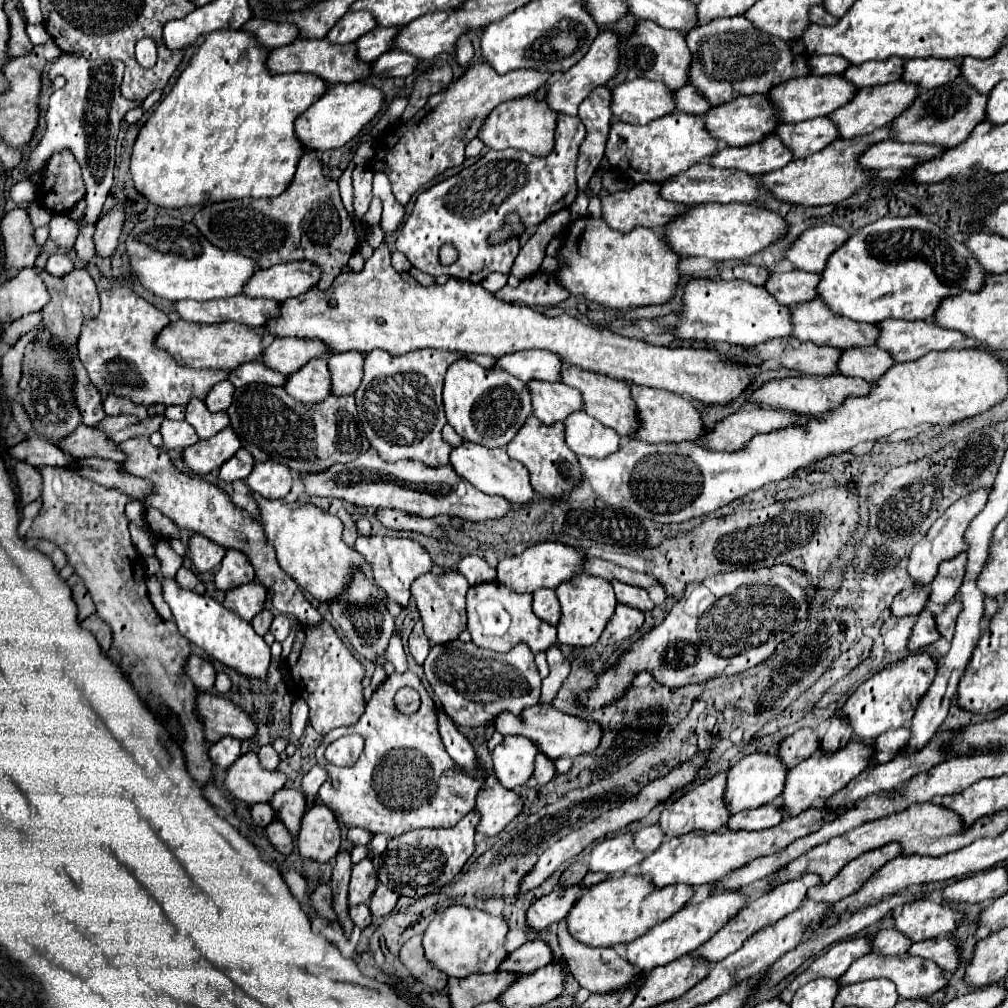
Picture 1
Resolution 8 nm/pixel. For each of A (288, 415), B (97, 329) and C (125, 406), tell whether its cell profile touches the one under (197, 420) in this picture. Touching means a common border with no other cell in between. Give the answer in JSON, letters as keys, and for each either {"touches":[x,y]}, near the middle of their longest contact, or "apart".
{"A":{"touches":[228,417]},"B":{"touches":[193,397]},"C":"apart"}

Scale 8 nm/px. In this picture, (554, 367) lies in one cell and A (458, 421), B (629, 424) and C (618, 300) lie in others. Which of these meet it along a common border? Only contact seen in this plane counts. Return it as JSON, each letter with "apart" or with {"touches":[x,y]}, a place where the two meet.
{"A":{"touches":[512,373]},"B":{"touches":[561,373]},"C":"apart"}

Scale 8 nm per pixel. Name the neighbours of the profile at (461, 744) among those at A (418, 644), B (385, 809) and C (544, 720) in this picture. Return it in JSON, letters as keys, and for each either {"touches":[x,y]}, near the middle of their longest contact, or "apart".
{"A":"apart","B":{"touches":[445,747]},"C":"apart"}

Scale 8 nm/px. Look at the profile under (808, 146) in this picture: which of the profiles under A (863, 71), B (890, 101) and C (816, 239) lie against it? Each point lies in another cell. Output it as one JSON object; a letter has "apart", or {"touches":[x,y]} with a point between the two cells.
{"A":"apart","B":{"touches":[836,125]},"C":"apart"}

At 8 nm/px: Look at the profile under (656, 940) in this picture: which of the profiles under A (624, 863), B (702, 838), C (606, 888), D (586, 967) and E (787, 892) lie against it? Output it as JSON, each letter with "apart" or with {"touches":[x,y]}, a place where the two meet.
{"A":"apart","B":{"touches":[705,883]},"C":{"touches":[665,920]},"D":{"touches":[636,966]},"E":{"touches":[719,929]}}

